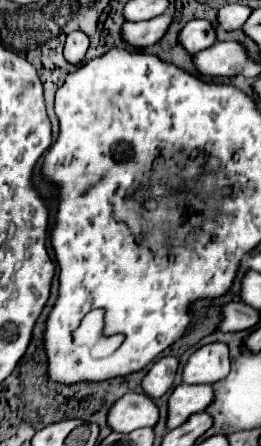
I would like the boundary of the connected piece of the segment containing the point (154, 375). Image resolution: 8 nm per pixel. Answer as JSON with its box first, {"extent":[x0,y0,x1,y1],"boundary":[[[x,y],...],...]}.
{"extent":[143,356,179,398],"boundary":[[[163,356],[161,360],[157,360],[151,370],[147,372],[147,376],[143,378],[143,390],[151,396],[151,398],[161,398],[165,392],[171,390],[175,374],[179,368],[179,360],[173,356]]]}

